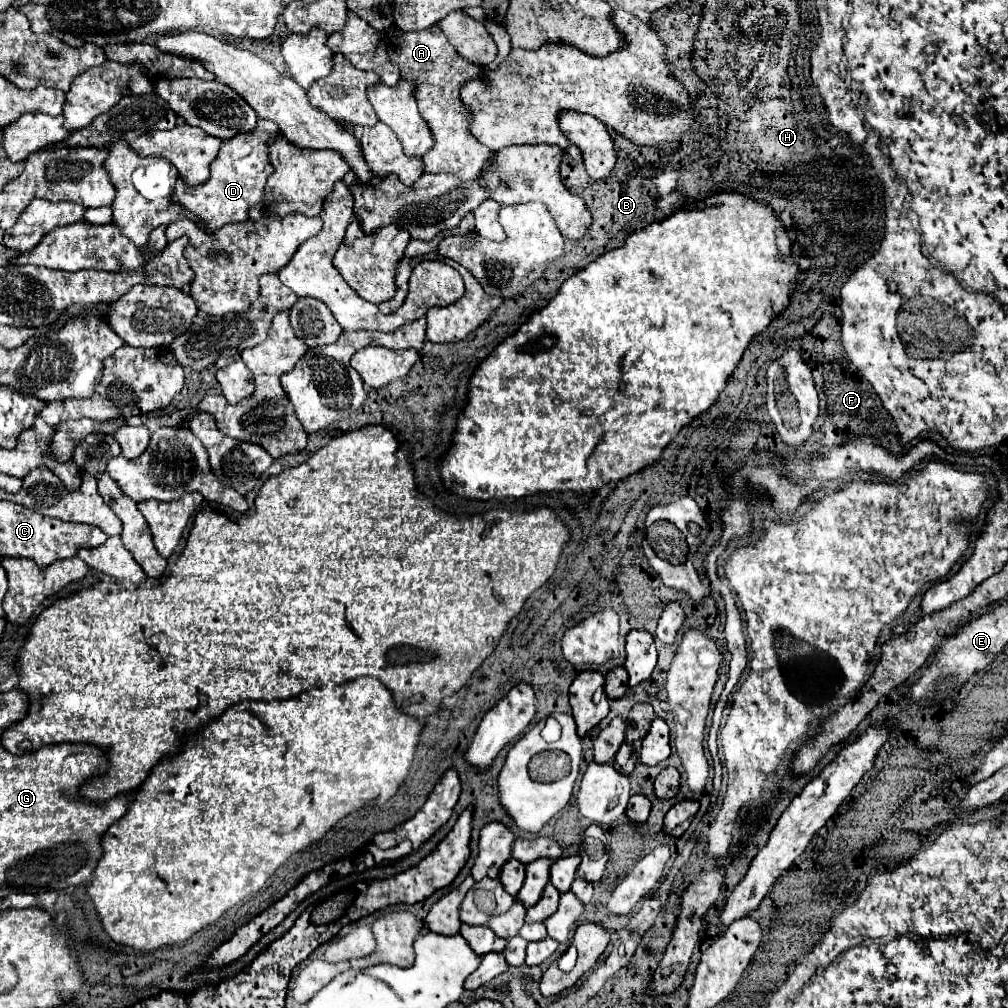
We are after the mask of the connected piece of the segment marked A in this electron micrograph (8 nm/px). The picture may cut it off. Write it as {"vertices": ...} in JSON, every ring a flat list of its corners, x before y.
{"vertices":[[437,24,419,30,419,32,403,32,397,40,393,40,391,48,391,62,401,70,403,80,413,80,417,84,417,104,421,116,427,120,435,146,431,152,423,156,425,172,441,174,441,172,457,172,461,180,473,180,481,174,485,164,491,160,493,152,483,146,473,134,469,132,471,114,465,110,459,90,469,80,479,80,485,74,481,64,465,60,445,38,445,34,437,28]]}

